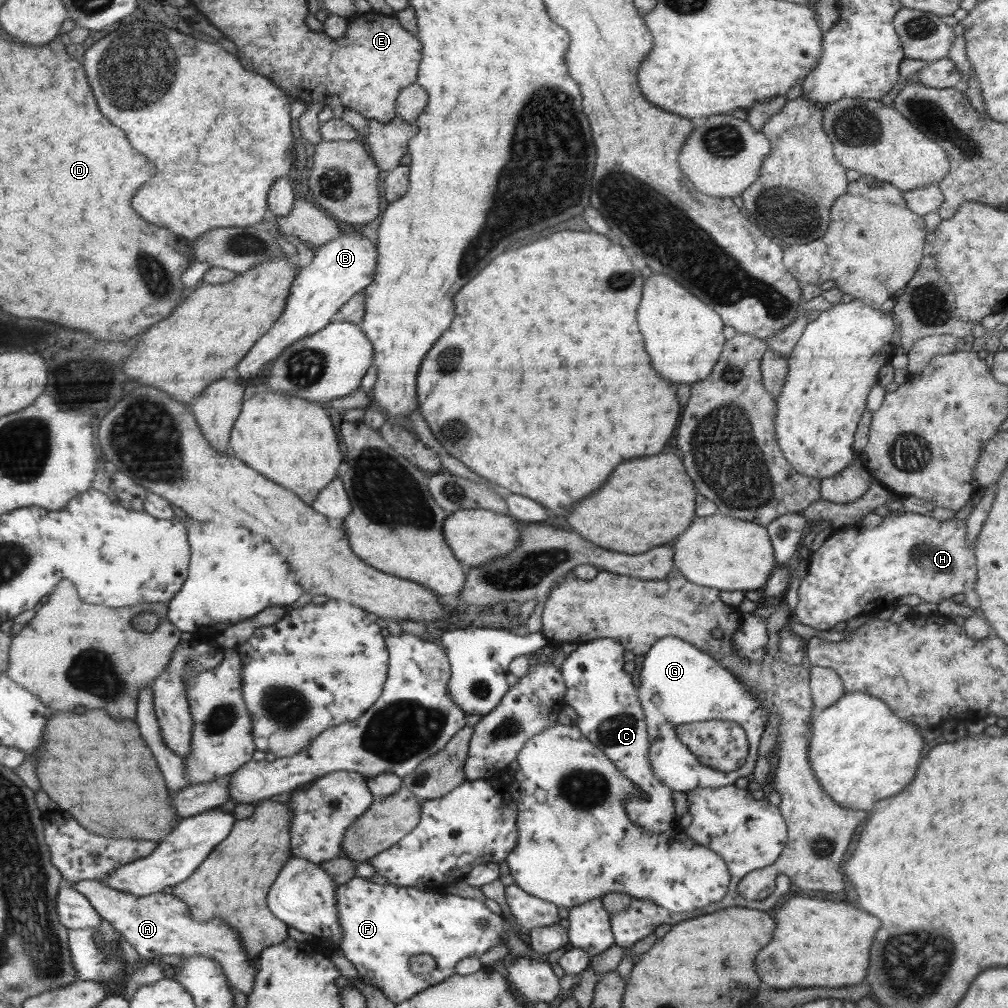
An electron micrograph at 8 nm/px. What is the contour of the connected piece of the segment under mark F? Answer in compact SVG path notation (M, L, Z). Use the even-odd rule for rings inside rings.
M358 876L338 885L335 895L339 923L343 930L338 949L341 949L344 956L354 964L359 972L360 980L380 988L388 1000L396 1005L452 976L455 973L456 964L463 958L480 957L490 948L507 941L505 920L501 915L491 912L483 901L470 897L464 898L442 890L425 892L415 887L398 887L388 884L382 886L382 884L374 884L369 879ZM482 920L488 922L487 927L479 925ZM419 954L430 955L435 960L436 966L432 972L421 975L414 974L410 970L409 958Z

